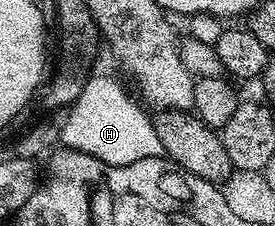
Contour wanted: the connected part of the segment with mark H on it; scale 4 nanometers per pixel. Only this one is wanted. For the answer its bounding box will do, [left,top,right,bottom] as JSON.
[61,75,162,165]

